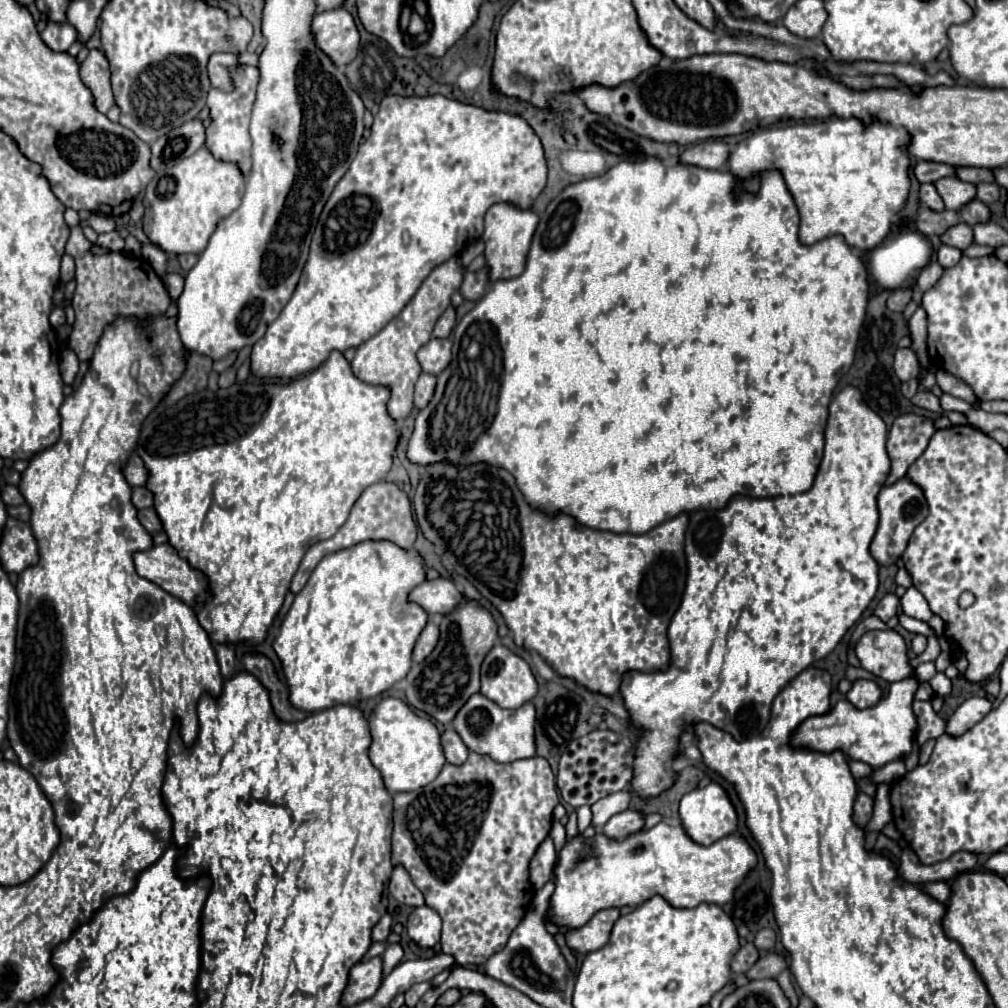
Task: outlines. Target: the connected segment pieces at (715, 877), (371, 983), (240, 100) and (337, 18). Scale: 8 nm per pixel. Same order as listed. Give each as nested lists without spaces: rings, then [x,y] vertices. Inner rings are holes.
[[[660,821],[658,825],[654,825],[648,831],[638,831],[634,835],[626,837],[624,841],[612,841],[600,833],[600,847],[588,847],[586,841],[580,835],[576,835],[574,839],[566,841],[560,851],[558,867],[554,871],[556,891],[550,899],[548,915],[556,925],[574,929],[574,927],[582,927],[586,921],[590,921],[590,917],[600,909],[624,907],[624,905],[638,907],[640,903],[644,903],[646,899],[650,899],[654,895],[662,895],[672,907],[696,907],[700,903],[716,903],[716,905],[723,906],[728,901],[732,901],[734,891],[740,887],[744,877],[750,873],[750,869],[756,863],[758,863],[756,851],[738,833],[732,833],[732,835],[704,847],[704,845],[698,845],[696,841],[692,841],[686,835],[682,825],[670,827],[664,821]]]
[[[374,957],[350,969],[350,985],[342,993],[342,1007],[350,1007],[372,997],[382,985],[382,959]]]
[[[240,65],[232,71],[234,91],[224,93],[220,89],[210,89],[208,93],[208,107],[212,125],[206,129],[206,147],[212,151],[212,155],[220,161],[232,161],[238,163],[240,171],[248,175],[250,171],[250,135],[248,135],[248,123],[250,113],[254,105],[256,85],[258,85],[258,69],[250,65]]]
[[[342,7],[318,13],[312,23],[312,33],[318,47],[338,67],[348,65],[358,53],[358,27],[354,17]]]

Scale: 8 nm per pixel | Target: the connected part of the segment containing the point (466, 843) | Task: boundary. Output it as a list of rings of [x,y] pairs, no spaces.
[[[470,753],[468,759],[462,765],[450,765],[446,763],[440,771],[440,775],[426,787],[412,791],[412,793],[396,793],[394,795],[394,833],[392,833],[392,865],[402,865],[408,873],[412,883],[424,893],[426,905],[434,909],[440,919],[442,919],[442,951],[448,955],[456,957],[456,963],[462,967],[474,967],[474,965],[484,965],[494,953],[502,951],[506,947],[506,941],[510,933],[518,927],[522,917],[526,915],[532,897],[534,897],[534,887],[530,883],[530,861],[538,849],[538,845],[548,837],[550,827],[552,827],[552,811],[558,805],[558,791],[556,791],[556,779],[554,773],[548,765],[546,759],[542,757],[530,757],[522,761],[514,761],[508,765],[496,763],[486,755],[480,753]]]

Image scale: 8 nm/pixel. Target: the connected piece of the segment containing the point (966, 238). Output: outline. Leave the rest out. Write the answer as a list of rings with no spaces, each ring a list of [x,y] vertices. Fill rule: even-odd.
[[[958,223],[958,225],[950,227],[950,229],[942,235],[942,243],[950,245],[950,247],[956,247],[956,249],[960,249],[960,251],[968,249],[968,247],[974,243],[972,227],[966,225],[966,223]]]

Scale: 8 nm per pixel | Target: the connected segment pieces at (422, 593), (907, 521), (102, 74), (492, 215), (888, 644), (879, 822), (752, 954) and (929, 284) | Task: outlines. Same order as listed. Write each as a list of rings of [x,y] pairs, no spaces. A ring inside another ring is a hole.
[[[434,579],[434,581],[424,581],[422,585],[418,585],[412,593],[410,599],[416,601],[420,607],[424,607],[430,615],[432,613],[440,613],[446,615],[450,613],[454,607],[466,603],[468,599],[456,589],[456,585],[446,579]]]
[[[900,479],[894,485],[882,487],[878,493],[878,509],[880,509],[880,523],[878,523],[878,531],[870,543],[870,553],[876,559],[878,565],[892,565],[900,559],[900,555],[904,553],[908,539],[912,535],[912,531],[916,529],[916,525],[920,525],[926,515],[928,515],[928,505],[924,499],[924,493],[920,487],[916,487],[910,479]]]
[[[90,49],[88,57],[80,65],[80,77],[88,89],[92,89],[98,111],[106,113],[114,105],[114,95],[110,87],[110,65],[100,49]]]
[[[496,203],[486,213],[486,229],[484,229],[484,243],[486,243],[486,265],[490,267],[490,281],[518,277],[526,265],[526,255],[530,249],[532,235],[536,231],[540,217],[532,209],[520,209],[512,203]]]
[[[894,629],[866,631],[856,643],[856,657],[866,671],[888,683],[914,675],[908,665],[906,643]]]
[[[880,783],[876,787],[876,797],[873,815],[870,822],[865,827],[865,832],[880,832],[883,827],[892,821],[892,811],[890,803],[890,785]]]
[[[746,943],[744,947],[740,947],[740,951],[734,955],[732,959],[732,971],[734,973],[746,973],[756,961],[758,961],[758,949],[752,943]]]
[[[930,263],[928,267],[924,267],[924,269],[920,271],[920,275],[918,275],[918,287],[920,287],[922,291],[932,289],[932,287],[938,283],[938,279],[942,277],[942,273],[944,273],[944,269],[942,269],[938,263]]]

